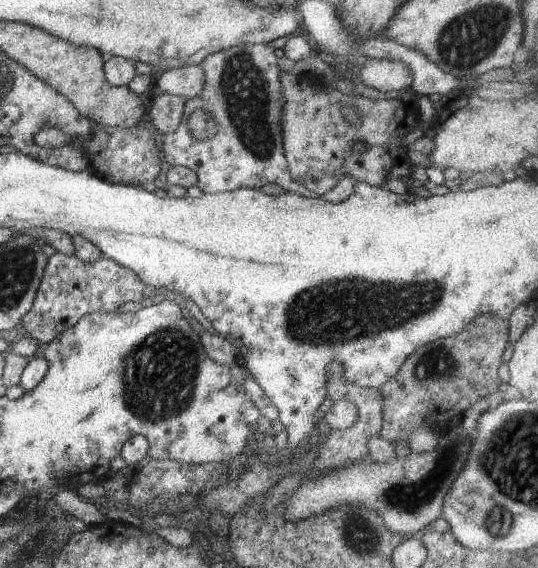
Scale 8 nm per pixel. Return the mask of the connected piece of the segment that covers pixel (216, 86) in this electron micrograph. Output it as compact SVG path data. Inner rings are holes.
M268 43L242 44L210 54L199 64L205 75L204 91L194 99L187 99L184 106L182 121L177 130L159 137L159 149L164 168L189 167L197 175L197 186L203 193L226 193L235 189L259 189L265 184L277 184L282 192L295 193L308 199L323 198L330 203L338 203L349 198L355 190L356 180L351 175L344 177L325 196L319 196L298 182L295 182L288 171L288 162L284 155L282 143L282 125L280 116L283 114L284 102L280 96L280 74L277 65L278 57L275 48ZM197 108L209 112L217 123L217 133L207 141L196 141L187 128L188 118Z

